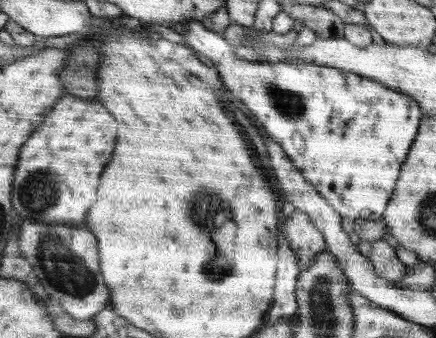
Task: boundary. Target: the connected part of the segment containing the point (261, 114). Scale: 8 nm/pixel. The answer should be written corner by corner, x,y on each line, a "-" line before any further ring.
184,20
186,46
202,53
214,63
224,86
239,98
276,143
282,146
292,164
306,181
328,200
341,215
357,220
382,219
388,201
396,189
400,167
406,161
412,142
418,134
420,105
412,97
390,88
379,80
343,68
306,61
251,62
239,58
224,35
204,27
200,20

